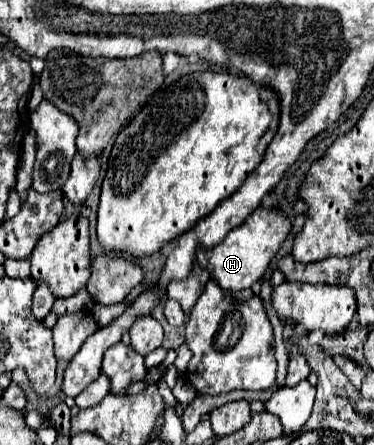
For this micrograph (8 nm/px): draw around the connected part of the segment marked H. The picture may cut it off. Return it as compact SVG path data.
M257 209L247 217L247 221L241 227L229 231L223 243L215 245L211 251L203 253L199 251L197 263L199 267L211 273L211 279L215 279L223 291L233 291L233 293L243 291L265 275L277 249L283 245L289 229L291 223L277 209Z

